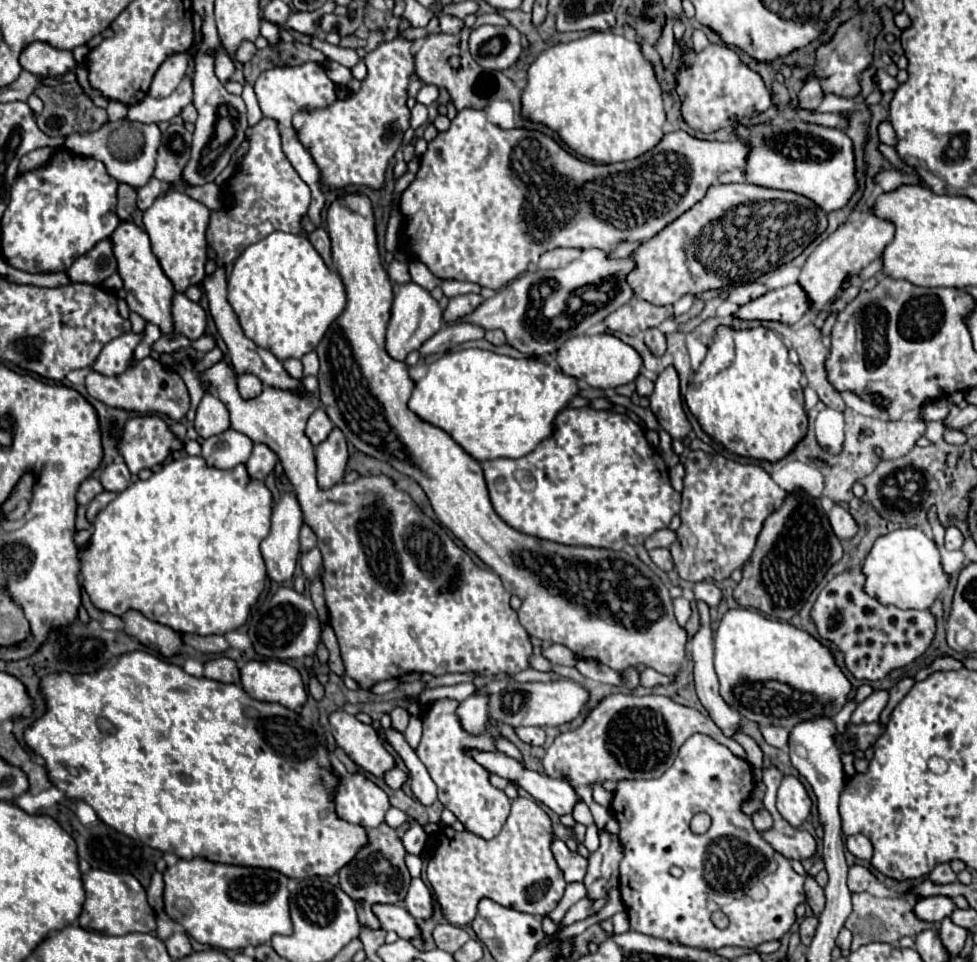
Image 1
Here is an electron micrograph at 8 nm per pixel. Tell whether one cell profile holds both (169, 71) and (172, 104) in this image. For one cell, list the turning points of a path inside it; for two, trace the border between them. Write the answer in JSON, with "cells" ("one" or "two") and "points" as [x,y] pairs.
{"cells":"two","points":[[148,95],[154,98],[163,98],[169,96],[180,85],[180,82],[182,82],[182,80],[185,77],[187,77]]}

